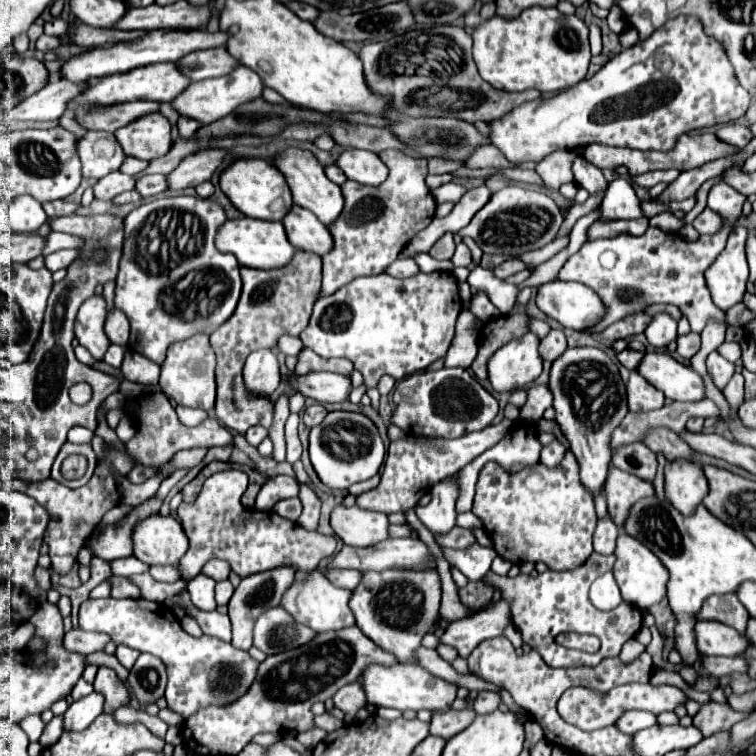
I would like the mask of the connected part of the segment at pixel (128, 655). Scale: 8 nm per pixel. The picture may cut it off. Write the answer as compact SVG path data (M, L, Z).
M119 645L115 657L119 659L119 663L121 663L125 669L131 669L133 663L135 663L135 659L139 657L139 651L135 651L135 649L127 647L127 645Z

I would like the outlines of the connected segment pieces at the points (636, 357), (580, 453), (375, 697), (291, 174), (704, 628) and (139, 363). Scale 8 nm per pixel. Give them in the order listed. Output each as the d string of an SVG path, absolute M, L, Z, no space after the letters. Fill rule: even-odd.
M625 349L625 351L617 353L617 359L621 361L621 365L625 365L631 371L641 365L643 357L645 357L645 351L633 351L633 349Z
M567 347L565 353L553 361L551 367L551 379L549 379L549 387L553 391L553 409L557 411L555 421L559 423L565 439L569 441L569 449L575 453L579 467L581 467L581 481L583 485L595 495L605 479L607 479L607 471L609 471L609 463L611 463L611 435L613 431L619 427L619 423L623 421L623 417L627 415L627 395L625 395L625 383L619 375L617 365L613 363L613 359L597 347Z
M371 663L365 667L365 671L361 673L361 685L367 697L369 705L375 707L393 707L393 709L429 709L429 711L445 711L453 699L455 699L455 685L449 685L447 681L441 681L439 677L427 673L423 667L417 665L379 665L379 663Z
M287 149L285 153L277 155L277 161L275 161L275 167L285 175L289 187L291 187L291 193L293 193L293 203L303 207L303 209L309 209L311 213L317 215L317 219L329 227L333 225L339 215L341 215L341 209L345 205L345 197L341 193L341 187L335 185L333 181L327 179L323 167L317 163L317 159L309 153L309 151L301 151L301 149Z
M697 621L693 631L697 651L701 655L735 657L743 653L749 645L747 637L741 637L733 627L727 627L719 621Z
M135 351L125 353L121 371L123 371L123 377L133 383L157 385L157 381L159 381L159 367Z

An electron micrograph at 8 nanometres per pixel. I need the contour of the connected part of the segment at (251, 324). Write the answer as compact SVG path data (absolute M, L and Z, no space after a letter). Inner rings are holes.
M301 253L293 257L285 269L259 271L241 267L243 293L235 313L211 335L213 349L217 353L217 403L215 415L227 427L241 435L249 427L261 425L271 429L275 403L267 395L251 393L243 381L243 365L253 349L273 347L281 335L299 335L311 317L311 307L317 301L317 289L321 287L321 257L315 253Z

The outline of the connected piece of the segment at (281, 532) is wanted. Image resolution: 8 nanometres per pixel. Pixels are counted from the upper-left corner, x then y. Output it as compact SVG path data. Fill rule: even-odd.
M230 469L209 477L193 505L181 503L179 517L189 537L189 551L179 561L179 569L185 579L195 577L201 567L213 559L227 559L231 569L239 575L253 575L279 565L295 565L297 571L313 571L323 559L335 553L335 539L317 531L307 531L301 525L279 517L273 511L247 511L241 505L241 495L246 491L249 479L242 471Z

